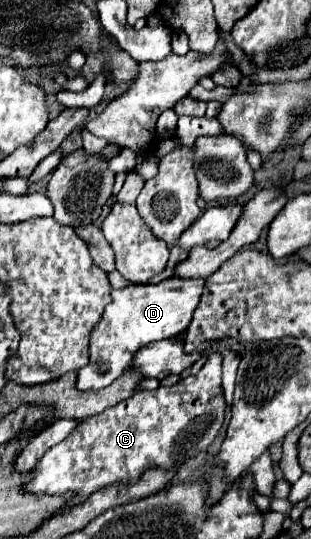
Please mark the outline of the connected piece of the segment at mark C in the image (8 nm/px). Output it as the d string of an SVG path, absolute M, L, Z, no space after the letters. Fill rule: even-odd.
M212 351L204 367L170 387L154 391L138 391L132 397L84 419L64 441L54 445L36 467L28 473L28 481L20 485L28 495L64 495L74 493L56 515L82 505L92 493L122 483L126 487L156 467L174 471L188 459L206 451L218 437L226 419L226 397L222 389L222 355Z

